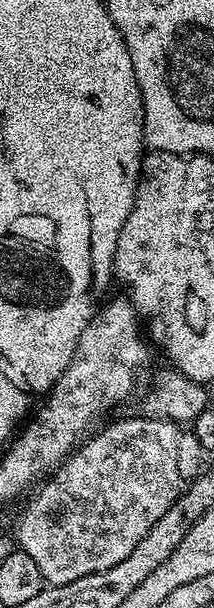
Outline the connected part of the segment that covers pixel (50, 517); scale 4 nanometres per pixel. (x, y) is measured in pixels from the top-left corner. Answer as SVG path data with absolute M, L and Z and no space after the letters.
M133 417L105 425L77 447L37 487L38 495L27 504L18 522L17 545L36 560L36 568L40 568L43 579L51 586L71 584L80 576L104 572L119 564L148 535L148 530L164 516L164 512L172 508L184 489L180 467L176 465L179 427L163 418Z

